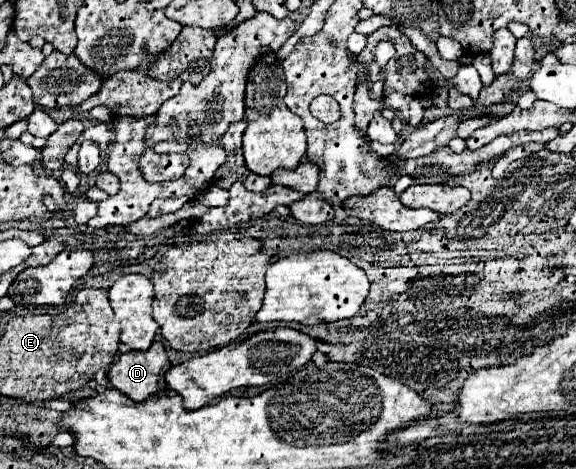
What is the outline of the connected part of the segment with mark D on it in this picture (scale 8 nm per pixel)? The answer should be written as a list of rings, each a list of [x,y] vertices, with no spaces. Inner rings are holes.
[[[155,341],[147,351],[127,351],[107,371],[111,385],[133,401],[145,401],[157,393],[161,369],[167,363],[167,353],[161,341]]]

